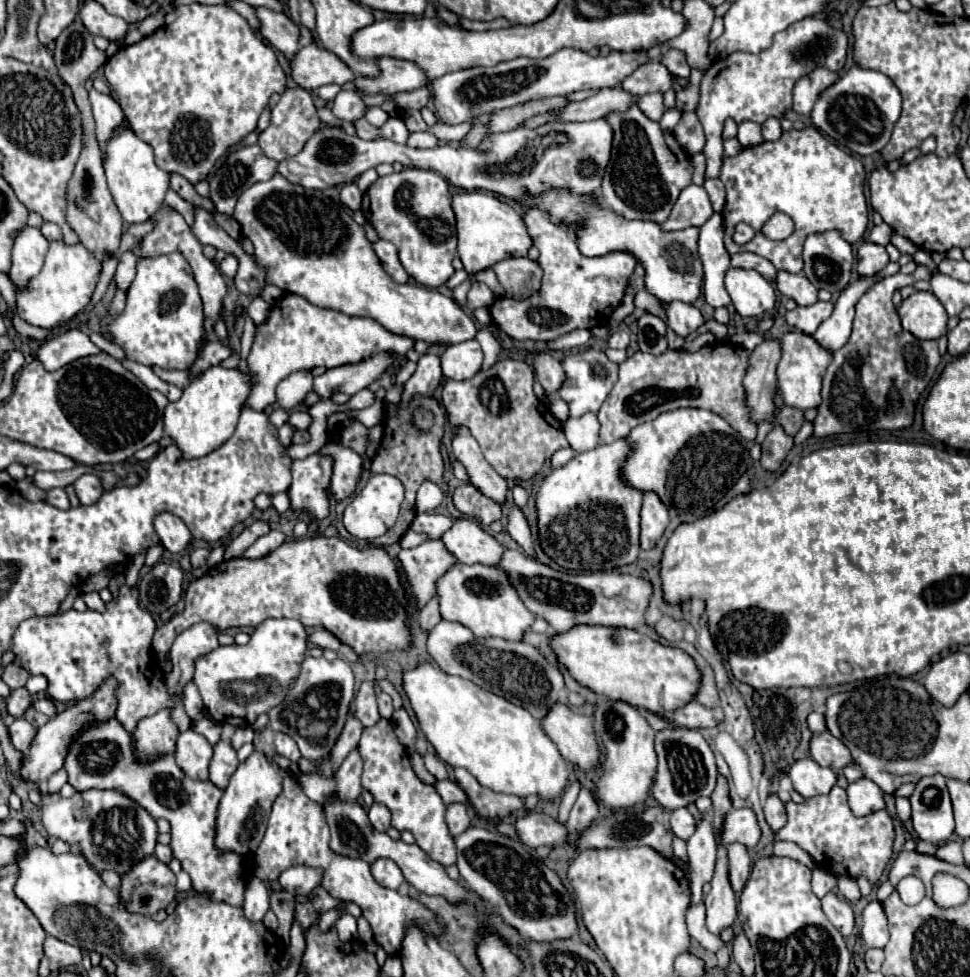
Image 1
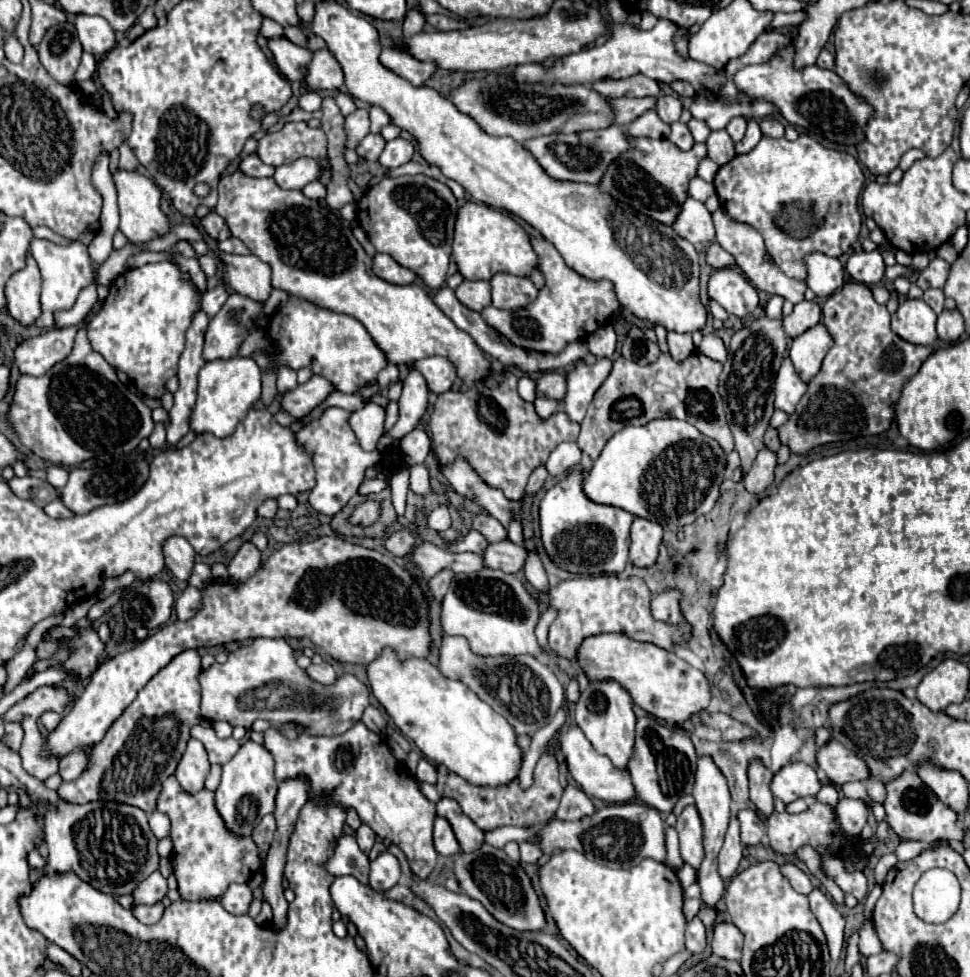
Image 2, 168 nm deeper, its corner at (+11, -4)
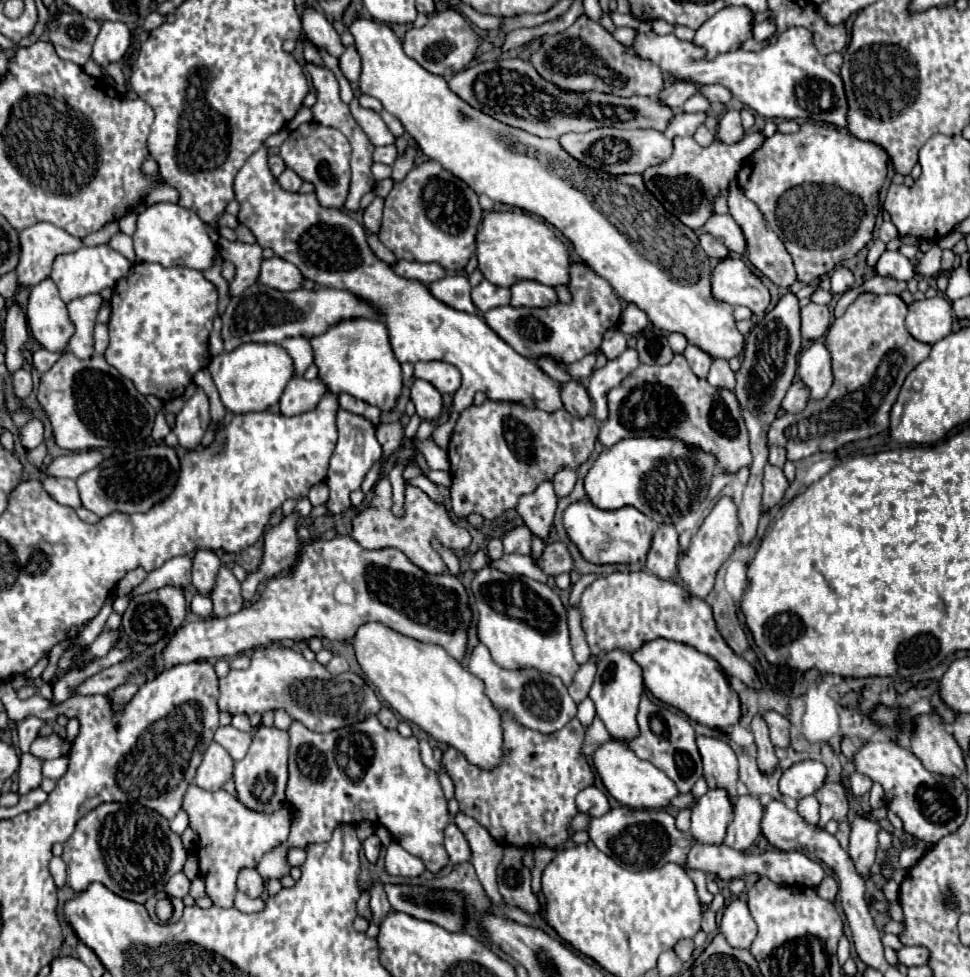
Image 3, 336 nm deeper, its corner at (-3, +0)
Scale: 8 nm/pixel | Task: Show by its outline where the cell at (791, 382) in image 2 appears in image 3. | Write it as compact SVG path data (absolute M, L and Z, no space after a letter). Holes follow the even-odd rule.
M798 379L798 381L794 381L792 387L788 389L788 393L786 393L784 401L782 401L782 407L784 407L784 411L788 411L788 413L798 413L798 411L802 411L802 409L806 407L808 397L810 397L810 389Z

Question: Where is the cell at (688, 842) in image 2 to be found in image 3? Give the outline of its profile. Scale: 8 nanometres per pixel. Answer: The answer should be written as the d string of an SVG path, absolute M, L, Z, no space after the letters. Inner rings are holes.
M710 789L692 807L690 835L704 845L722 845L732 819L732 805L726 791Z

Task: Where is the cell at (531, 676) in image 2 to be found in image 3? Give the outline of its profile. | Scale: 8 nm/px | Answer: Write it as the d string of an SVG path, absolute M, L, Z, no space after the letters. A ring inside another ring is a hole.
M482 643L472 649L468 659L468 671L484 681L486 695L492 699L492 703L524 727L536 729L540 733L554 733L562 729L572 717L576 717L576 703L568 695L568 687L562 683L560 677L542 673L538 669L504 669L490 659L490 651Z

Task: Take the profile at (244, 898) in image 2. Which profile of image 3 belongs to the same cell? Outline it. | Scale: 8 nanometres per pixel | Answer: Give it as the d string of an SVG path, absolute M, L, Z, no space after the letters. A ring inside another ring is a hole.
M244 869L244 871L240 871L240 875L238 875L238 891L246 893L252 899L256 899L256 897L262 895L264 881L260 879L260 875L258 875L256 869Z

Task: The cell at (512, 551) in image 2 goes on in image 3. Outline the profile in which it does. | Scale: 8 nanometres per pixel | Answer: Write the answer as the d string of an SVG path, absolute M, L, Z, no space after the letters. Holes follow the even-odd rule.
M546 543L542 555L538 559L532 559L546 575L560 575L572 571L572 557L564 543Z

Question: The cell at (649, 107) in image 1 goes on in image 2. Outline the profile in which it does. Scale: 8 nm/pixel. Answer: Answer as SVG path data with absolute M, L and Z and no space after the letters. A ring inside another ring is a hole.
M646 111L636 121L626 125L626 131L630 137L650 137L650 139L662 139L670 135L670 125L664 123L656 111Z

